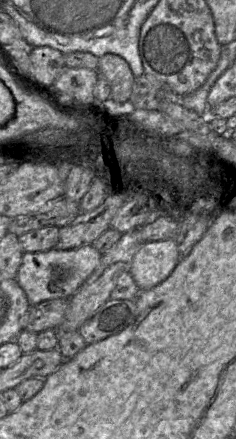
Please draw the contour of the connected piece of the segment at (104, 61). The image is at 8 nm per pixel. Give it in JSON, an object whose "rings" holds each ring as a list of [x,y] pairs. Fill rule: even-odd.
{"rings":[[[105,54],[98,60],[97,71],[111,87],[111,96],[115,102],[129,100],[135,77],[127,62],[116,54]]]}

